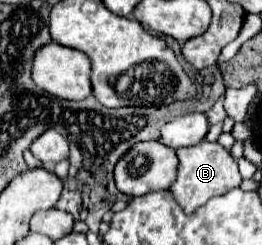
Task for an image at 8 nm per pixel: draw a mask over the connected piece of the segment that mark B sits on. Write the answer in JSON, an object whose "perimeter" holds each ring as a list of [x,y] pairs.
{"perimeter":[[[202,141],[200,145],[194,147],[182,147],[176,149],[178,155],[178,177],[174,181],[174,185],[170,187],[174,199],[178,201],[178,205],[186,211],[192,213],[196,207],[204,205],[210,197],[228,193],[230,189],[238,187],[242,177],[238,173],[238,163],[236,159],[230,155],[230,151],[226,151],[222,145],[218,143],[208,143]]]}

